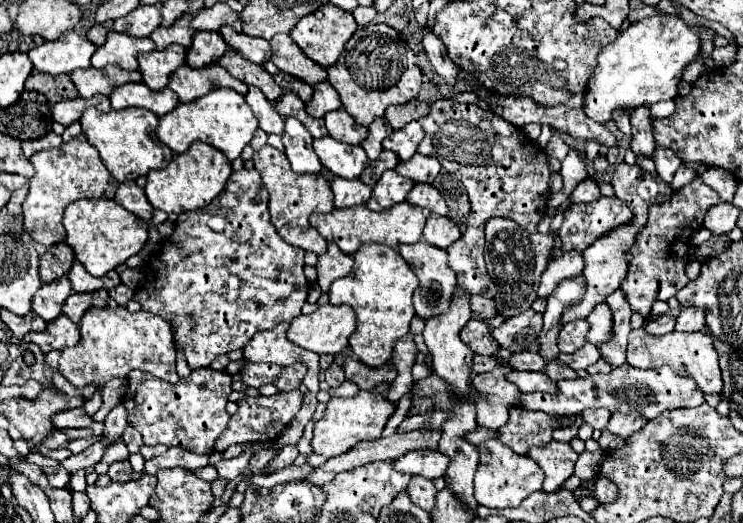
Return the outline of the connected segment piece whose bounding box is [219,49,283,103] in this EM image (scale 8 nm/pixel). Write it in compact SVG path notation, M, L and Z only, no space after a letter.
M227 49L227 53L221 57L219 65L225 67L235 79L239 79L239 81L243 81L247 85L255 85L257 89L261 89L271 103L275 103L283 95L283 89L273 81L273 77L261 65L255 65L255 63L243 59L233 49Z

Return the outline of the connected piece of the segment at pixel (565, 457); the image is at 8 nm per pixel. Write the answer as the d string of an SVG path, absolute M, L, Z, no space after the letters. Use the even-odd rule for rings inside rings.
M549 441L545 447L533 447L529 449L527 455L545 473L545 481L543 481L545 493L557 491L563 485L563 481L567 481L573 475L573 467L579 457L569 443L561 443L561 441Z

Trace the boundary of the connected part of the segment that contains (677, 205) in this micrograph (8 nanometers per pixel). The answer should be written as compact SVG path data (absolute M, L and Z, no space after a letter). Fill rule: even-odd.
M695 177L687 187L675 191L669 201L655 203L649 207L647 223L637 235L631 253L631 265L625 281L621 281L621 291L625 293L633 311L643 317L649 315L651 305L655 301L667 301L679 289L687 285L685 265L687 265L687 249L691 235L703 227L705 213L719 203L719 195L715 189L707 187L701 177Z

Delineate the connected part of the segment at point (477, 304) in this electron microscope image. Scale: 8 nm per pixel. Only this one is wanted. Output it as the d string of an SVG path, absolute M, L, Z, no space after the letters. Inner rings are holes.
M473 295L473 297L469 299L469 303L471 303L473 317L477 317L477 319L481 319L481 321L497 315L495 301L493 301L493 299L487 299L487 297L481 297L481 295Z

